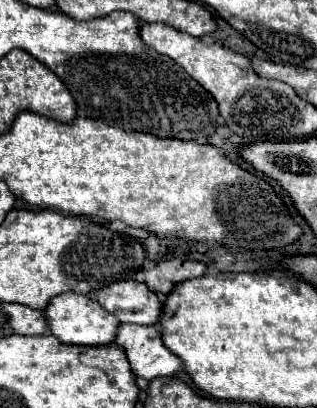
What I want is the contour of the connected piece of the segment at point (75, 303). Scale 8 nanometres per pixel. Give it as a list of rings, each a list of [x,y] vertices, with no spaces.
[[[62,293],[50,299],[48,307],[44,309],[44,317],[48,323],[50,333],[60,339],[62,343],[72,345],[108,345],[114,341],[114,331],[118,331],[118,319],[102,309],[90,295],[78,293]]]

